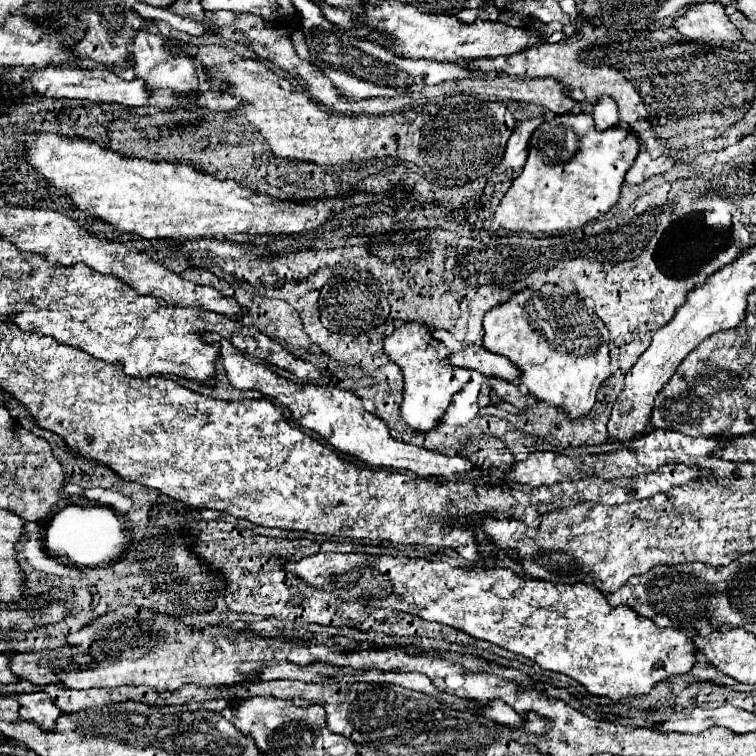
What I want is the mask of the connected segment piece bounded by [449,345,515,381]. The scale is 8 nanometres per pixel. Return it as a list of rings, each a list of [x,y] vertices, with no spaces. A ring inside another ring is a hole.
[[[465,345],[461,351],[455,351],[449,355],[449,363],[457,367],[465,367],[465,369],[475,369],[483,375],[515,381],[515,365],[511,365],[507,357],[489,353],[481,345]]]

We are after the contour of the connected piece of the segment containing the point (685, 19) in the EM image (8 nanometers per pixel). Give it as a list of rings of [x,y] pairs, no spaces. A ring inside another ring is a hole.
[[[705,1],[693,5],[683,17],[675,23],[675,29],[689,41],[705,43],[705,45],[721,45],[721,43],[739,43],[743,35],[729,21],[721,3]]]

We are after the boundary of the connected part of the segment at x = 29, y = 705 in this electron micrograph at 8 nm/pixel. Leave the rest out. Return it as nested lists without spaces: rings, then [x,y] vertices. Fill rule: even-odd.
[[[43,691],[23,693],[23,695],[17,695],[17,699],[21,703],[21,709],[19,709],[21,719],[35,721],[35,725],[41,725],[43,729],[55,727],[61,711],[51,703],[47,693],[43,693]]]

